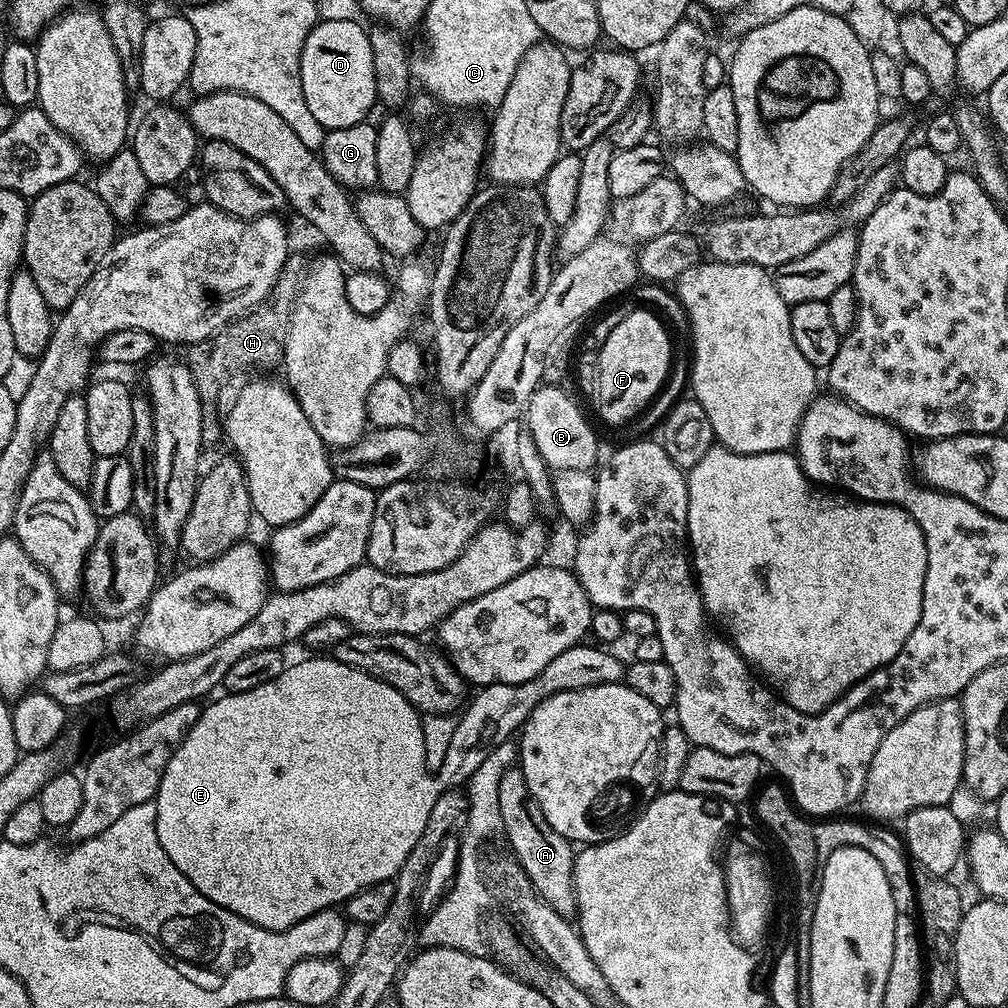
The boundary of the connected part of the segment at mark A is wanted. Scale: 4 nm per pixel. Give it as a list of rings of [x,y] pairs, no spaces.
[[[519,766],[506,769],[502,782],[498,782],[498,814],[499,827],[504,828],[504,836],[512,847],[511,855],[530,878],[539,899],[546,901],[563,920],[572,920],[576,916],[576,887],[572,877],[572,867],[576,864],[573,841],[562,838],[562,834],[546,822],[546,814],[542,814],[538,802],[530,794],[530,786],[526,786],[526,778]]]

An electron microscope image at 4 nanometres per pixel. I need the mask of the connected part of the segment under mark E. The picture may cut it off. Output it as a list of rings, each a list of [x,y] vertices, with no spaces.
[[[335,658],[304,660],[301,664],[289,663],[284,672],[278,674],[278,678],[274,678],[274,682],[266,682],[266,686],[254,686],[254,690],[233,692],[221,695],[221,697],[221,700],[214,701],[209,708],[205,707],[201,711],[198,722],[186,734],[186,738],[170,758],[170,762],[166,766],[166,774],[162,774],[162,782],[156,791],[156,829],[158,830],[158,842],[162,842],[162,850],[166,850],[166,858],[170,858],[170,862],[174,862],[174,866],[178,866],[178,870],[182,870],[182,874],[186,874],[189,882],[202,895],[210,898],[210,902],[238,914],[238,918],[242,918],[254,926],[274,930],[275,932],[286,930],[290,926],[302,922],[302,918],[310,918],[310,914],[315,912],[343,905],[354,894],[358,894],[375,884],[380,884],[383,880],[392,880],[396,875],[396,871],[402,866],[402,862],[406,862],[406,858],[410,858],[410,850],[414,850],[418,838],[422,838],[422,834],[426,830],[426,822],[430,818],[430,810],[434,810],[432,780],[428,780],[428,777],[433,774],[433,769],[426,762],[426,746],[422,742],[422,716],[417,709],[412,707],[412,703],[402,694],[398,694],[398,690],[394,690],[394,686],[390,686],[362,670],[346,666],[341,660]]]

